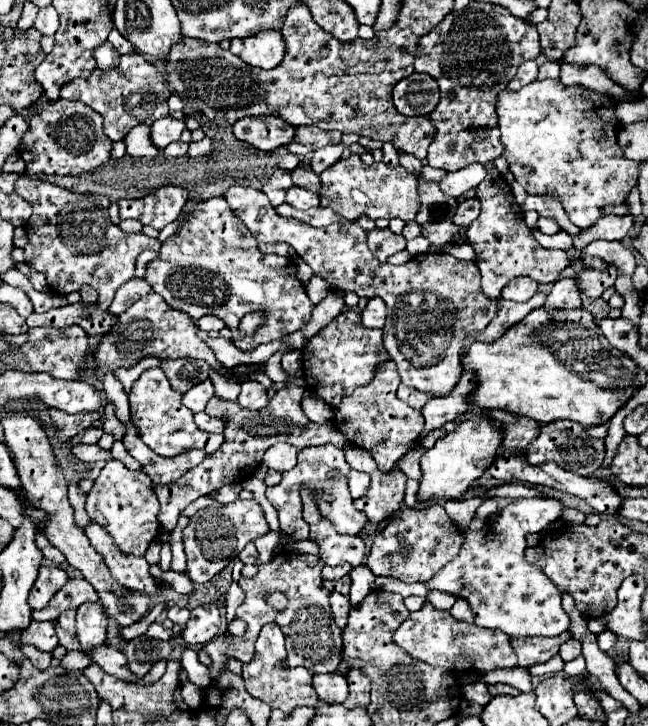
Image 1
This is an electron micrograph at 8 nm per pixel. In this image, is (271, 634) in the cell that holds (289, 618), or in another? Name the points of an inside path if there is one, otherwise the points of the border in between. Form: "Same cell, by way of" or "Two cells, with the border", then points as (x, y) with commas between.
Two cells, with the border (243, 663), (249, 663), (254, 658), (258, 635), (261, 633), (263, 626), (271, 622), (276, 622), (283, 631), (287, 657)

